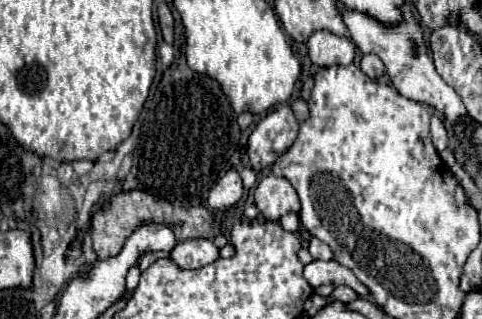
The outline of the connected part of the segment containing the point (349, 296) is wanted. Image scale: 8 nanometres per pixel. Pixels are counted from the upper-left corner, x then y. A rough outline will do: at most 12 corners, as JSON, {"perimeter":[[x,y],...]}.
{"perimeter":[[335,287],[329,299],[343,303],[355,301],[357,293],[351,287]]}

